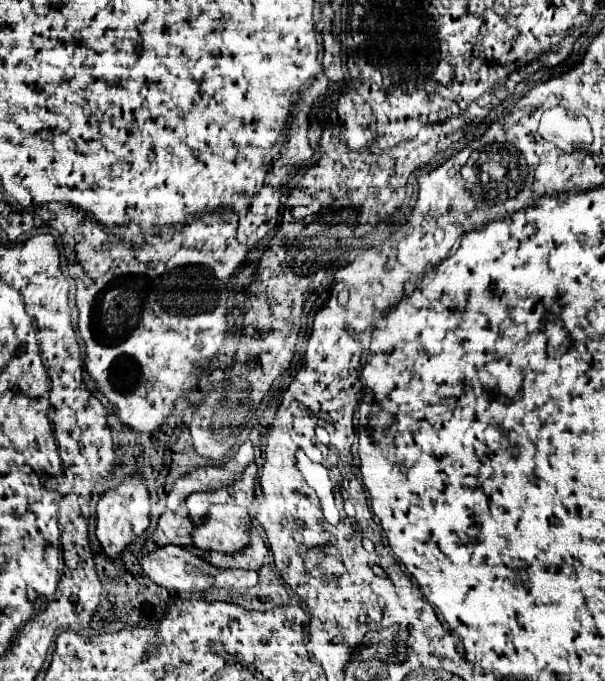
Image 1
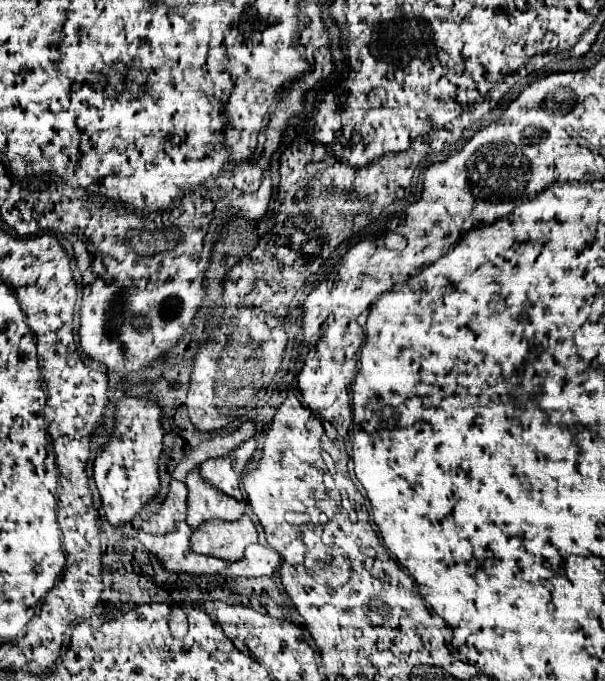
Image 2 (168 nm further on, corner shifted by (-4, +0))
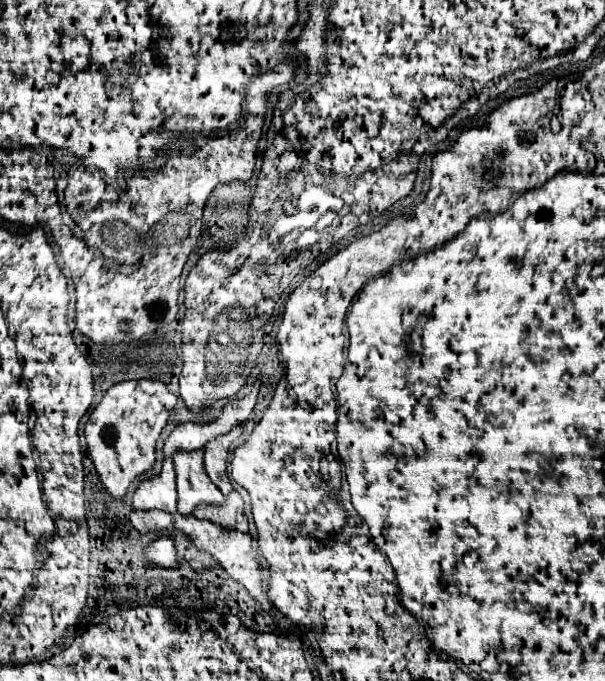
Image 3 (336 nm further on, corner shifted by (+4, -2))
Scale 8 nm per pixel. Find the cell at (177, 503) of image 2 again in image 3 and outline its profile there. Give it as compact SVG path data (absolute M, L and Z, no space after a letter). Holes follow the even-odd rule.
M163 460L163 470L143 480L135 494L133 494L133 508L135 510L165 510L165 512L177 512L177 490L175 490L175 468L173 460Z

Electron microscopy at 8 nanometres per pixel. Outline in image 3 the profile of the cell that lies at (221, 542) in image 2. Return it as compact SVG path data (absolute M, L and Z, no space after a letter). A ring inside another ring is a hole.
M235 490L225 498L223 504L199 504L193 510L193 516L247 532L247 516L243 512L243 500L241 500L239 492L235 492Z

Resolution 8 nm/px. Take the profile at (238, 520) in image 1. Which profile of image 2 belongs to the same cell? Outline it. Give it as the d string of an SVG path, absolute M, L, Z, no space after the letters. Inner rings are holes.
M199 470L187 476L187 524L197 530L207 520L239 520L247 512L247 502L239 502L231 496L223 496L211 484L201 482Z

